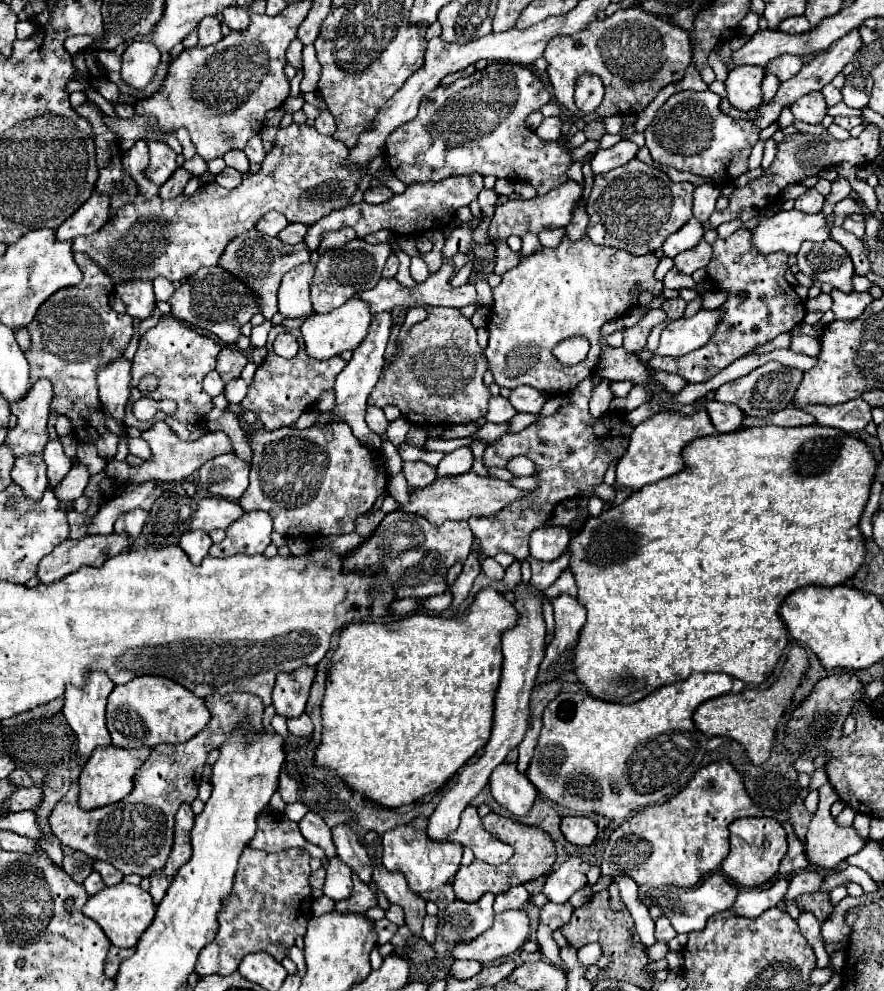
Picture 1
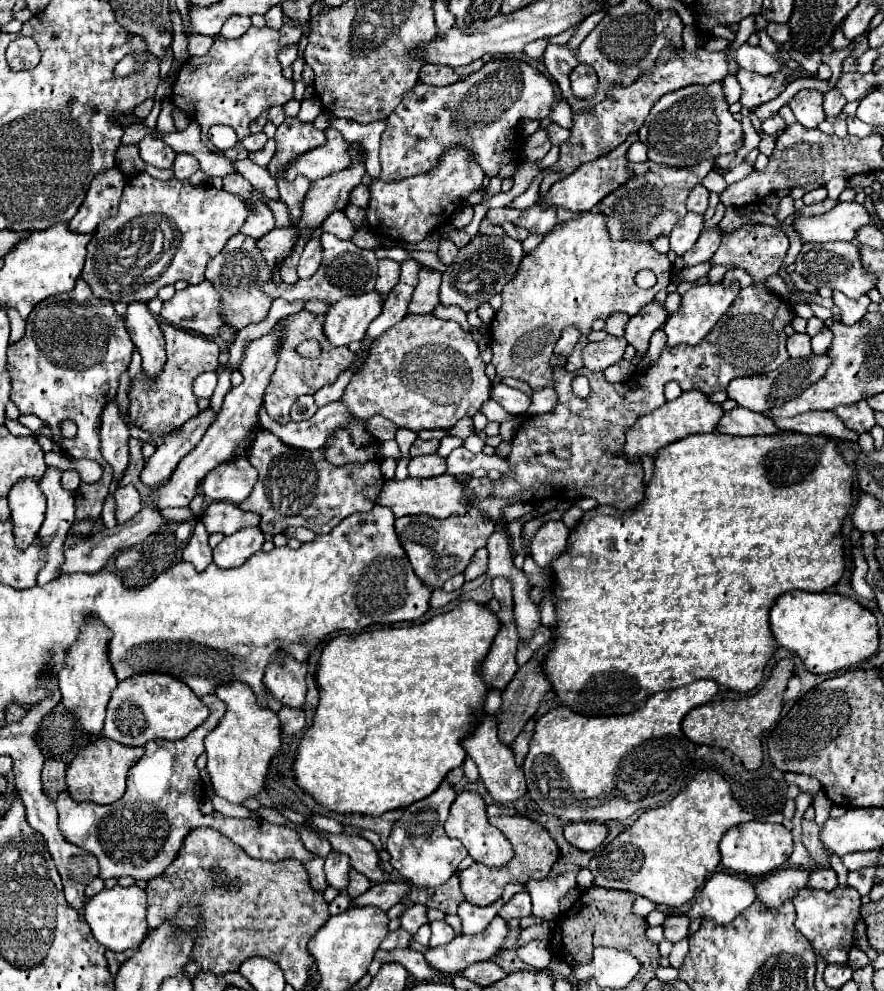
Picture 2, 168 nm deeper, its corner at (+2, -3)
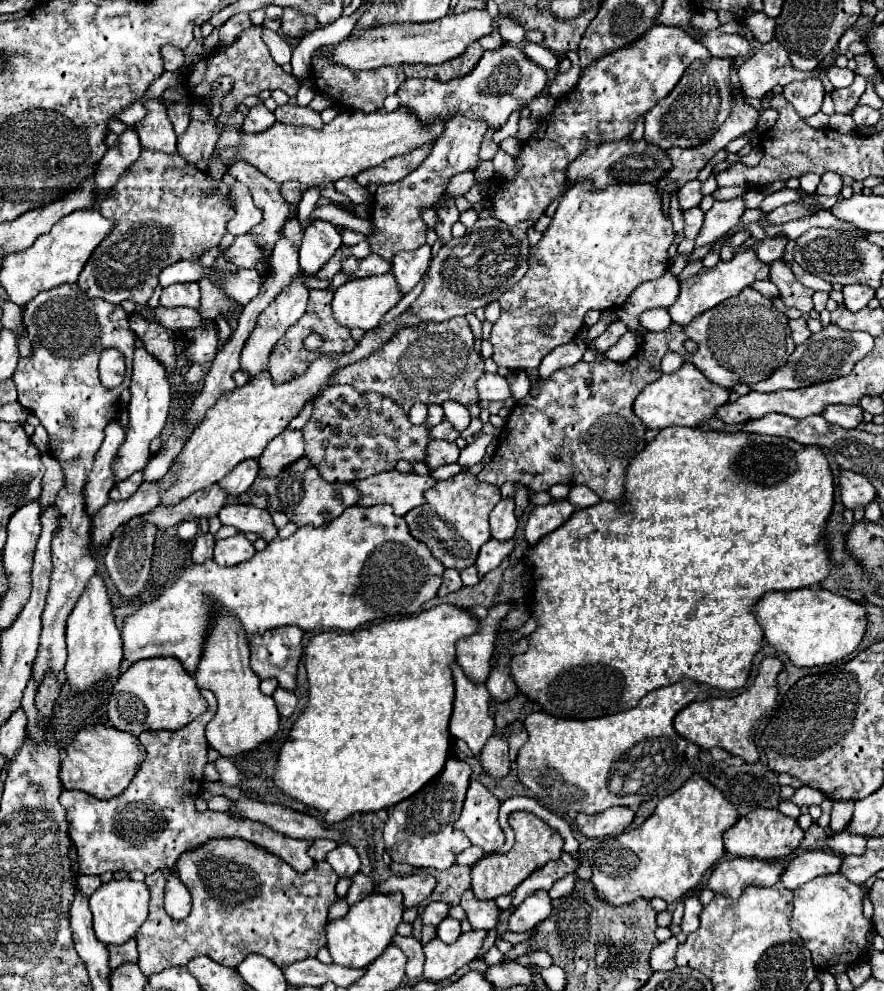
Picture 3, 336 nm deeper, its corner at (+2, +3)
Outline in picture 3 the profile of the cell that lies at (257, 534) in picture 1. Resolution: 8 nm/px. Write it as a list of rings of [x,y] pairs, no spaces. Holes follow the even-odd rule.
[[[238,533],[234,537],[216,541],[214,561],[218,565],[238,565],[242,561],[248,561],[254,553],[254,545],[246,539],[244,533]]]

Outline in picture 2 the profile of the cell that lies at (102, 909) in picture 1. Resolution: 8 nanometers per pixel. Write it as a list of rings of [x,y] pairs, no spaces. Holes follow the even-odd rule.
[[[112,887],[104,889],[98,895],[94,895],[86,907],[84,907],[84,919],[88,921],[92,935],[98,943],[102,943],[110,951],[126,951],[132,947],[138,947],[148,933],[146,927],[146,893],[136,887]]]

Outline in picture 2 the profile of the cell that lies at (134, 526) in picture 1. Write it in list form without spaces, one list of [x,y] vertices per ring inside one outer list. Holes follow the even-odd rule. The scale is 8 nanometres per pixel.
[[[134,485],[118,487],[116,493],[114,493],[114,501],[116,501],[116,519],[118,519],[118,523],[126,523],[128,519],[132,519],[142,509],[140,495],[138,495]]]

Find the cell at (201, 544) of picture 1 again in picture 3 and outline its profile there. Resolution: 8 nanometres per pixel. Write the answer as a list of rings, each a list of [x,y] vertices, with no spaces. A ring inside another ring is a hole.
[[[200,533],[194,541],[194,549],[192,549],[192,561],[194,563],[204,563],[208,559],[212,559],[214,555],[214,535],[210,533]]]

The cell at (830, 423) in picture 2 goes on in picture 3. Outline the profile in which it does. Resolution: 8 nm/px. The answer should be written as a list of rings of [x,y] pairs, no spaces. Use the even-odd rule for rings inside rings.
[[[828,405],[822,411],[822,417],[826,417],[828,423],[838,425],[842,429],[854,429],[860,425],[862,411],[854,405]]]

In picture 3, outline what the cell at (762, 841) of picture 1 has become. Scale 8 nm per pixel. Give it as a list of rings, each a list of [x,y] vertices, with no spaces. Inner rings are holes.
[[[754,809],[748,815],[740,817],[724,833],[724,847],[734,857],[776,861],[776,859],[790,855],[800,845],[802,837],[804,837],[804,831],[796,825],[796,819],[782,815],[778,809]]]

